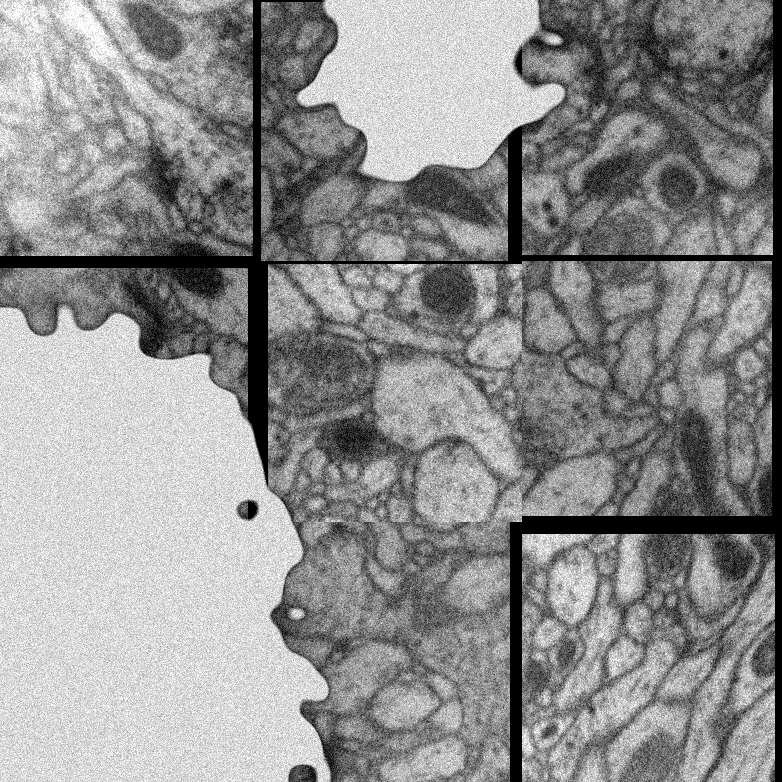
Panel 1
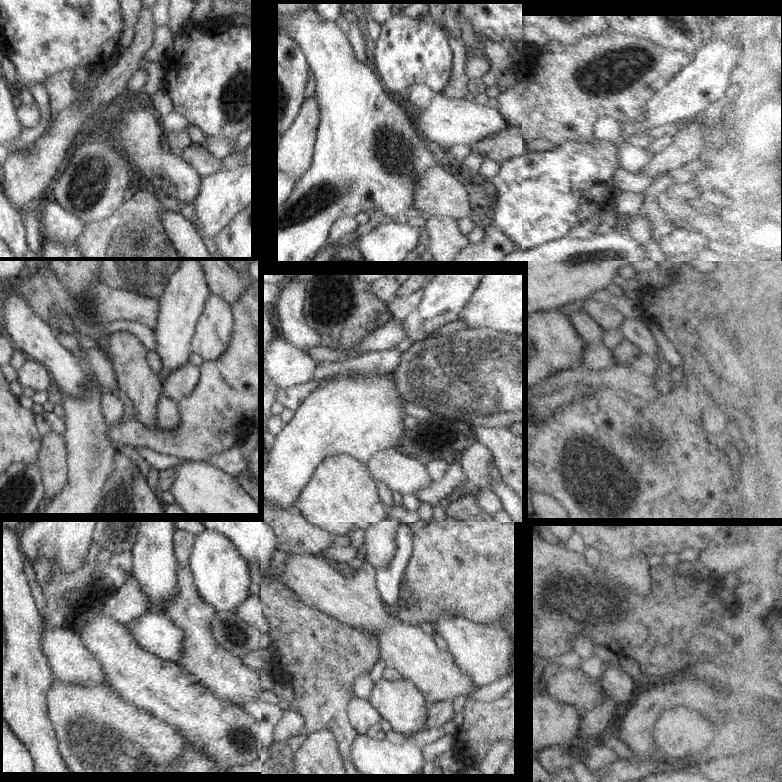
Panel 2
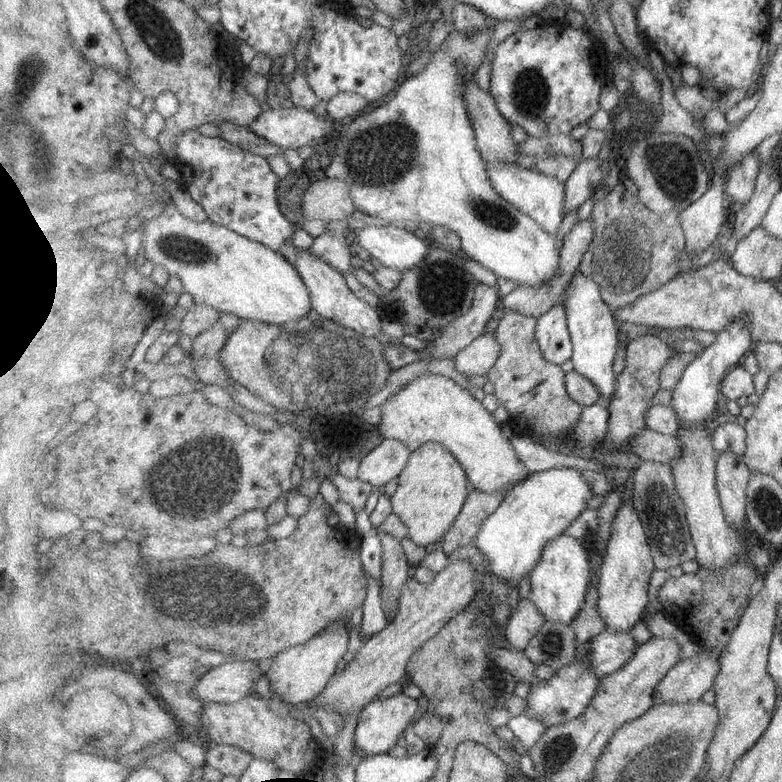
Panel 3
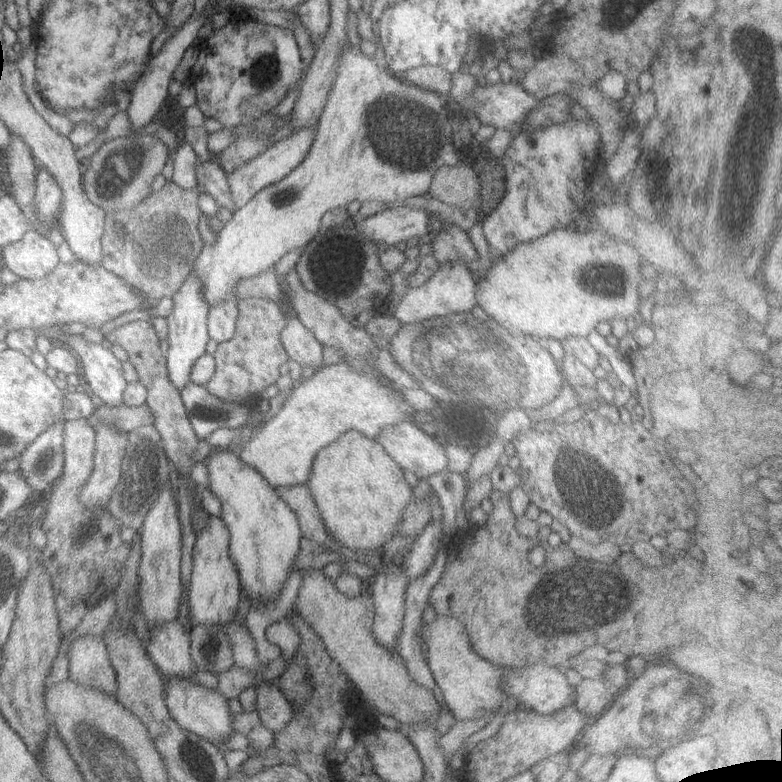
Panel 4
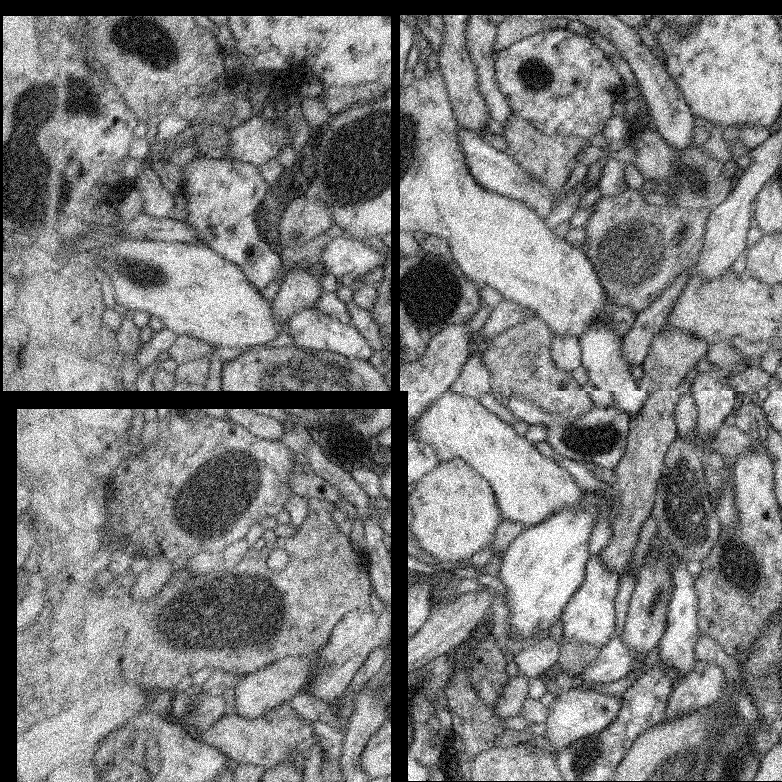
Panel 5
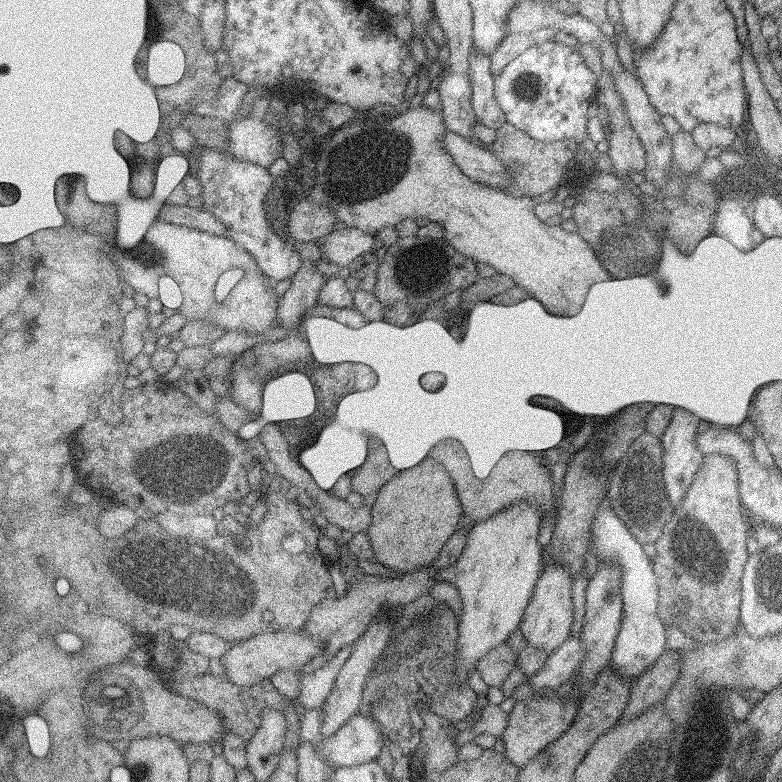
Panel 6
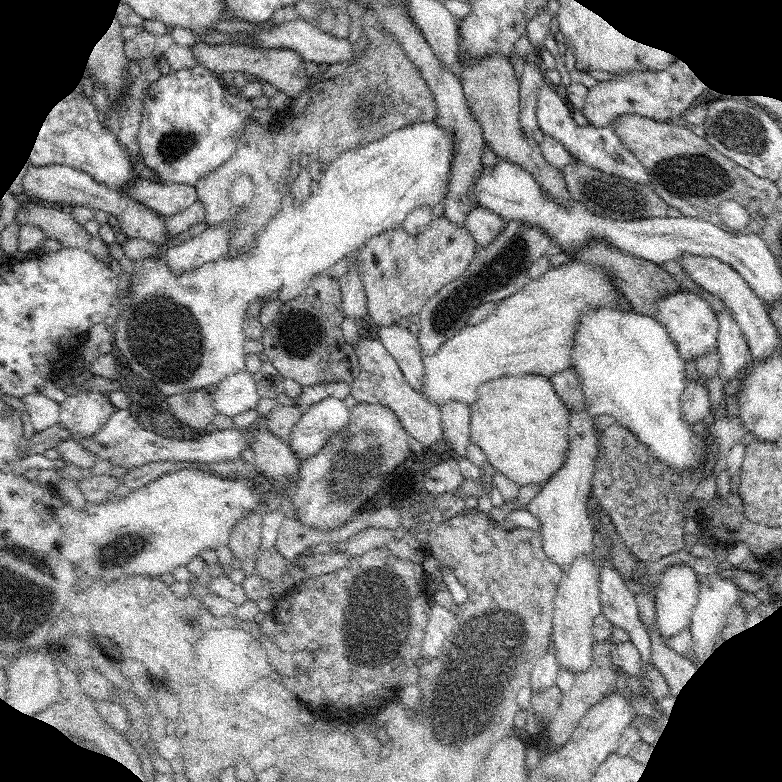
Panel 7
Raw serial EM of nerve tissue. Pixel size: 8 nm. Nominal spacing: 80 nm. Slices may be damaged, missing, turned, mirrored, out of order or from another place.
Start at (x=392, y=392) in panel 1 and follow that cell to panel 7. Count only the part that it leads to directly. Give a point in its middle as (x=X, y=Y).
(x=532, y=328)

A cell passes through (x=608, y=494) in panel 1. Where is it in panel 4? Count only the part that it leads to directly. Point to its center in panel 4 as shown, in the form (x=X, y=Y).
(x=261, y=537)

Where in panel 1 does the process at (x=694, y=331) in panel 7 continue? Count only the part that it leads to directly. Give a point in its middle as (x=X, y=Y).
(x=574, y=582)

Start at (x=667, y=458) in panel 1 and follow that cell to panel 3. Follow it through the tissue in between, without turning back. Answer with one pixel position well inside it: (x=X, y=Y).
(x=624, y=588)

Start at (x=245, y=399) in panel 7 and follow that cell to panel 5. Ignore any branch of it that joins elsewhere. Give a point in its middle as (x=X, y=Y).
(x=343, y=256)

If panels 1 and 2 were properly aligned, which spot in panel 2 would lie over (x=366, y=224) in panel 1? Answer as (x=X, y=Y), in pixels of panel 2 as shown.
(x=396, y=219)

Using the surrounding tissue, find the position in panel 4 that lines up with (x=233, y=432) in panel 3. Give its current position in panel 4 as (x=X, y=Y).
(x=558, y=444)

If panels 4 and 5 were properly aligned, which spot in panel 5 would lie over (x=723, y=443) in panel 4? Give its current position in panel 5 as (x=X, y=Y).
(x=56, y=441)

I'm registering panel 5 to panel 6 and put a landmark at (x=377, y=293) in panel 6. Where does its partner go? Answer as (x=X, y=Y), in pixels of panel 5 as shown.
(x=372, y=313)

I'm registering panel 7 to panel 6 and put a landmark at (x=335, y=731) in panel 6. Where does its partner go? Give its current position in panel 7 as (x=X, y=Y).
(x=662, y=598)

